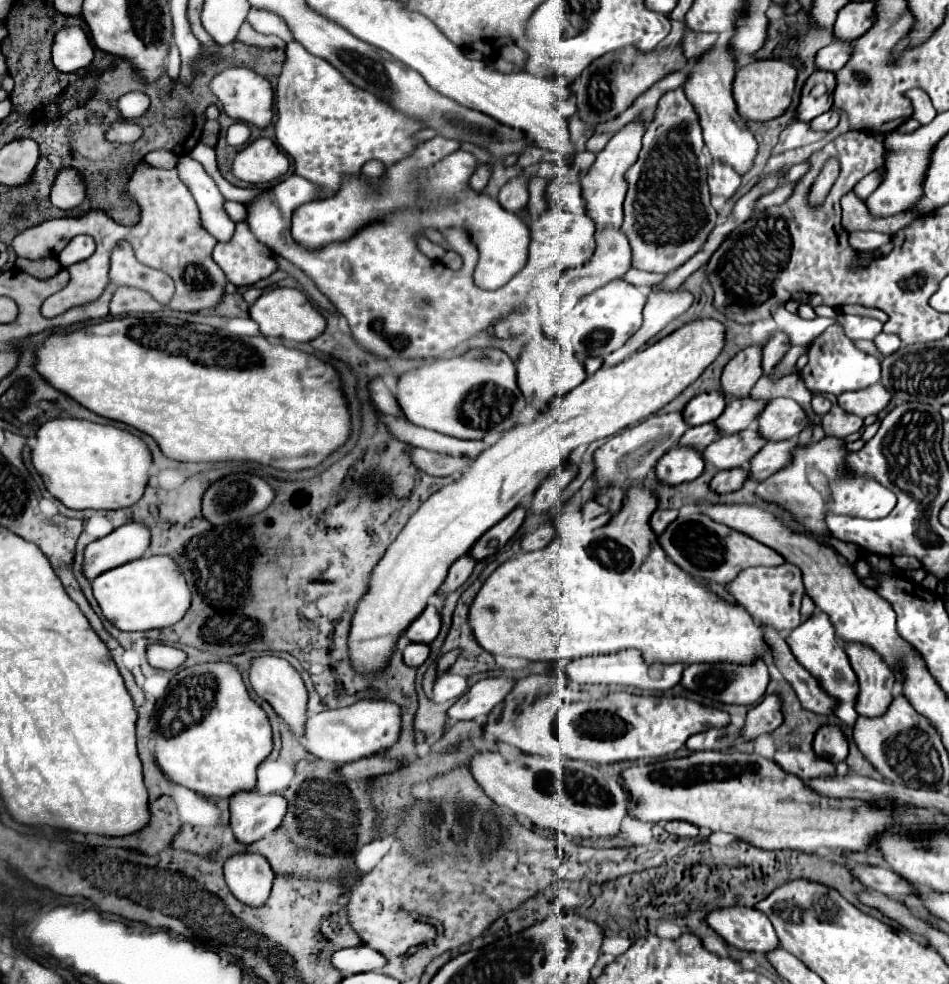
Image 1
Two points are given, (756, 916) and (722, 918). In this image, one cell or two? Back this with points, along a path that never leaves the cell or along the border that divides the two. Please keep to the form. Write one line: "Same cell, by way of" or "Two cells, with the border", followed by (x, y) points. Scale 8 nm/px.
Same cell, by way of (725, 915)

